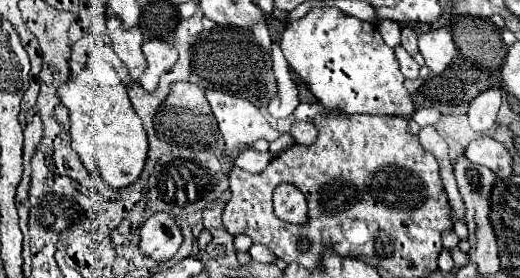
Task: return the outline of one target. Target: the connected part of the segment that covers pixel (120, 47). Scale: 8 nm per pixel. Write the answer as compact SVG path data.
M109 17L107 19L107 35L111 39L111 47L113 51L117 53L117 57L125 63L125 67L129 69L129 75L131 75L131 81L137 81L139 75L145 71L147 67L147 61L145 61L145 55L141 51L141 43L143 43L143 37L141 37L141 31L139 27L133 27L129 31L125 31L121 27L121 21L115 19L115 17Z

